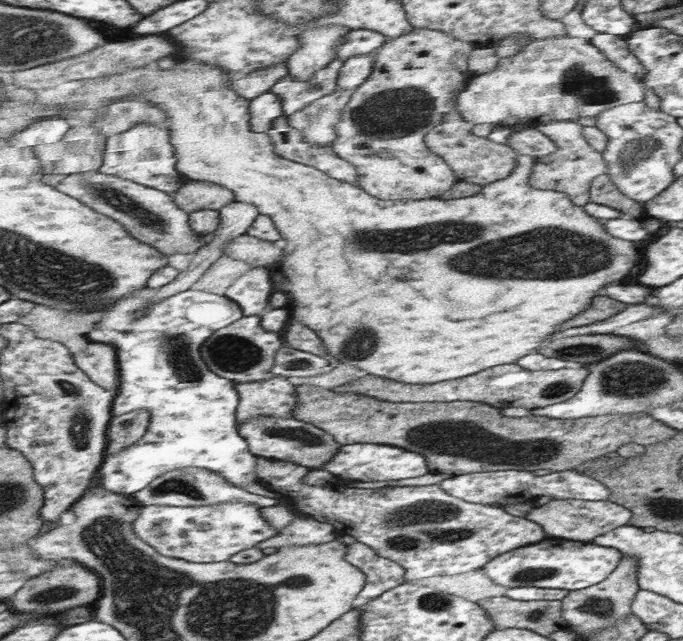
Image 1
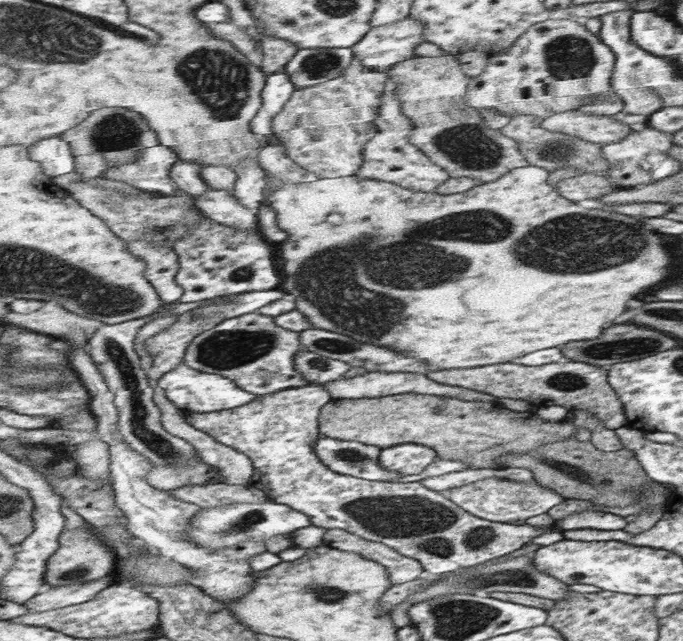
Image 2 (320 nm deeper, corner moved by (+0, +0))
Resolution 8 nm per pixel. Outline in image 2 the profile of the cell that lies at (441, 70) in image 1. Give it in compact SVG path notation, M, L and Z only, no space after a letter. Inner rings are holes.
M394 83L384 93L382 108L374 123L379 128L379 133L375 135L375 139L369 140L363 149L364 165L358 172L357 178L394 183L411 191L427 193L435 193L441 184L450 180L450 172L431 160L426 153L410 141L415 126L402 111L402 102L396 98Z

